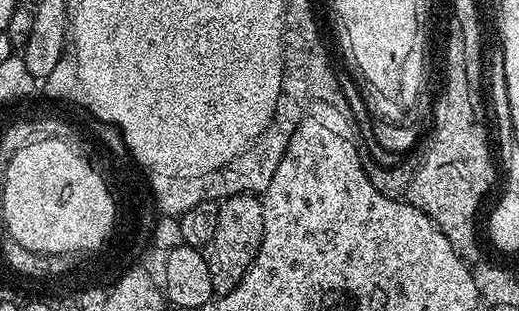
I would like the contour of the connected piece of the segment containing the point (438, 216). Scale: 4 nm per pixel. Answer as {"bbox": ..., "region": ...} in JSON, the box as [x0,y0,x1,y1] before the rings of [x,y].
{"bbox":[406,53,495,263],"region":[[[455,53],[455,65],[451,65],[451,89],[447,89],[447,97],[439,98],[434,110],[433,124],[429,129],[429,137],[431,142],[425,146],[425,163],[421,163],[421,167],[417,171],[417,175],[413,175],[413,183],[407,188],[406,200],[410,201],[413,207],[417,207],[425,215],[429,215],[431,220],[444,235],[449,239],[449,243],[457,251],[457,255],[462,257],[468,263],[475,263],[480,260],[479,254],[479,237],[475,234],[475,220],[479,217],[479,204],[483,201],[483,196],[491,189],[491,184],[495,181],[495,161],[491,158],[491,137],[487,134],[487,116],[488,110],[475,109],[475,92],[471,91],[471,77],[467,77],[467,61],[463,61],[463,57],[459,57],[459,53]]]}

